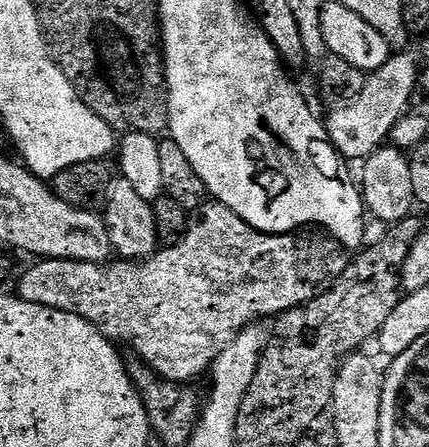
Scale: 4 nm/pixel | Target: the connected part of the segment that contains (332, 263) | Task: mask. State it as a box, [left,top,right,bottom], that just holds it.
[17,201,349,385]

